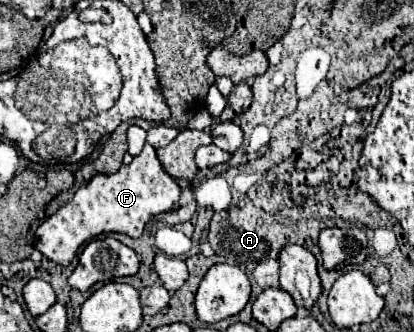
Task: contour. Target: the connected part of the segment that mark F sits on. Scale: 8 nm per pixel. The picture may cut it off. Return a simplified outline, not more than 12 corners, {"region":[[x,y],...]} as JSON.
{"region":[[144,150],[94,174],[36,232],[68,266],[102,232],[140,238],[170,212],[180,186]]}

